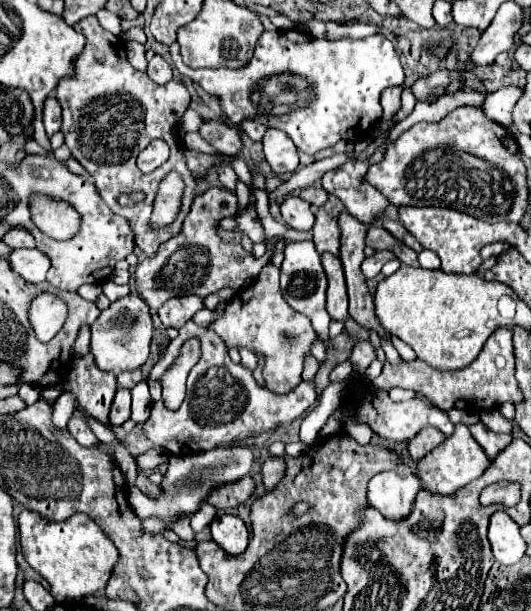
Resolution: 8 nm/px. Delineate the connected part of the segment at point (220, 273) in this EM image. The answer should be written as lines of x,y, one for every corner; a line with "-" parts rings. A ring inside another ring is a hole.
212,187
198,195
190,207
190,213
186,215
182,223
182,231
174,235
170,241
162,243
158,253
154,257
148,257
136,265
134,271
134,285
136,293
146,301
146,305
156,311
162,307
162,303
170,297
178,295
198,295
206,297
210,293
216,293
220,289
244,289
254,281
260,273
260,269
271,260
274,245
280,240
280,236
274,236
265,241
266,255
256,259
250,253
242,249
242,245
222,243
214,227
220,223
222,217
232,217
238,213
238,199
232,191
224,187
-
214,243
214,247
212,247

